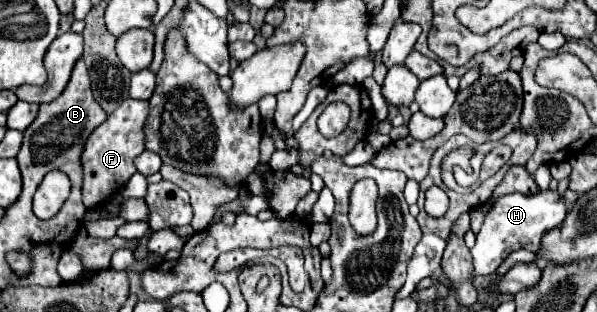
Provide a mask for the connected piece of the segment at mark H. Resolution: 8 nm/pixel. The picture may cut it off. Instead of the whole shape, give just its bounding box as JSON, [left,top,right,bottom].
[470,189,567,277]

